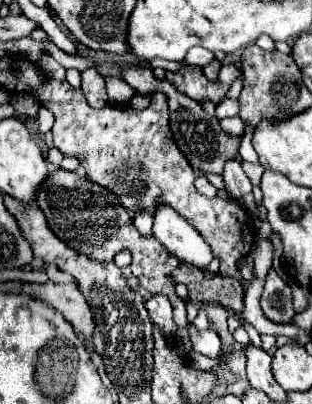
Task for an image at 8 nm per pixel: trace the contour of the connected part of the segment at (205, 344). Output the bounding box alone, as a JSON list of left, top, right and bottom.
[188,324,220,358]

